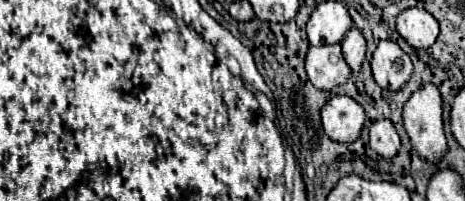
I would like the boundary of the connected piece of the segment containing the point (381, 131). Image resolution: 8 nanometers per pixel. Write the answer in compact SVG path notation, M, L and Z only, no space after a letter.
M376 120L370 126L370 148L384 158L392 158L400 150L400 136L390 120Z

